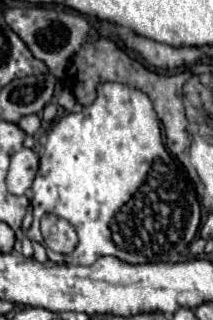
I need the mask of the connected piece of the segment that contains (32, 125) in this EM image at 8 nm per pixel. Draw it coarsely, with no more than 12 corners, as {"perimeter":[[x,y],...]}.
{"perimeter":[[37,115],[23,117],[17,123],[25,133],[33,135],[41,119]]}

